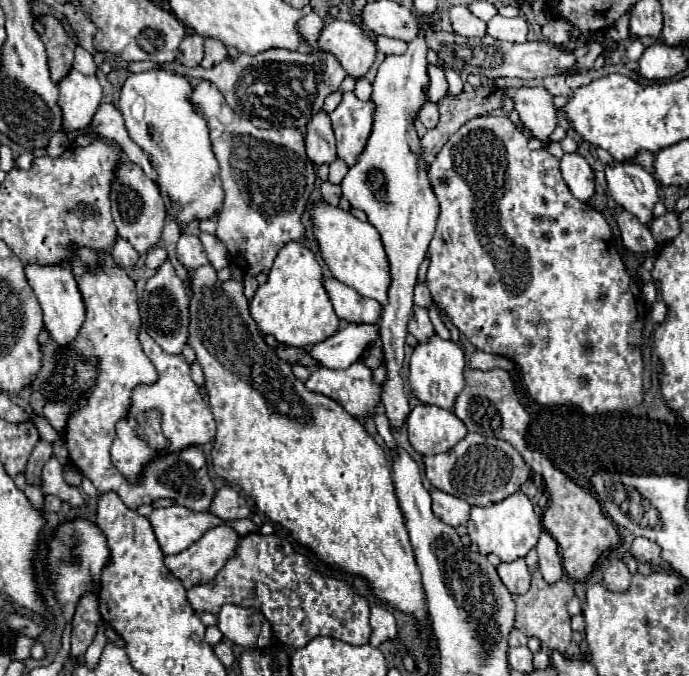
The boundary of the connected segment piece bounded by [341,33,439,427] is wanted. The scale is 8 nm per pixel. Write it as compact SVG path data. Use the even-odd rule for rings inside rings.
M419 33L419 37L409 43L403 55L387 55L385 61L379 65L371 93L371 101L375 105L373 129L361 157L357 157L355 165L347 171L341 181L343 197L351 203L353 209L365 211L369 223L381 233L381 241L385 245L391 265L393 281L389 287L389 303L383 307L379 335L383 341L387 369L387 379L381 385L381 401L387 409L387 417L393 427L401 427L411 411L403 393L401 377L405 359L405 337L407 323L413 311L413 287L417 281L417 271L433 237L439 213L439 201L433 193L433 187L429 185L425 161L421 157L419 135L413 125L417 113L427 103L427 89L427 45L425 37ZM371 171L383 173L385 189L375 189L375 185L369 181Z

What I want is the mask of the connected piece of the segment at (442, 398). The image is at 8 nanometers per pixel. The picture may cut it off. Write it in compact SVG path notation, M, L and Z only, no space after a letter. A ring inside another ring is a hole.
M439 335L431 337L427 343L421 343L415 347L413 357L411 357L411 367L409 367L409 385L413 395L421 403L437 405L443 409L453 409L457 395L465 387L463 379L463 369L465 369L465 357L459 345L453 341L443 341Z

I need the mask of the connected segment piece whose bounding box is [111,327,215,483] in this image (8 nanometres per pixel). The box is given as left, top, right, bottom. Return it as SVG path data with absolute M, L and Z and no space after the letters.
M139 327L139 339L159 377L153 385L137 385L137 389L133 389L129 413L117 423L111 461L129 483L137 483L145 471L145 465L149 465L149 461L153 461L159 453L177 453L193 445L201 447L215 437L215 419L199 387L191 379L187 359L181 353L165 353L145 333L145 327Z

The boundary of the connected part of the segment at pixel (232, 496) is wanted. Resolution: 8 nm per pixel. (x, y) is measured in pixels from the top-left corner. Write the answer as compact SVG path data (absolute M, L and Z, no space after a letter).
M221 487L215 493L209 511L221 519L245 519L251 515L243 495L239 495L233 487Z

